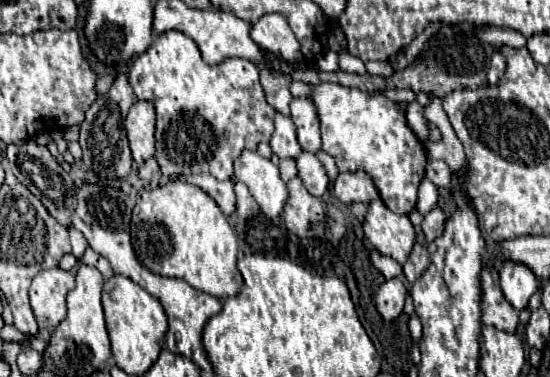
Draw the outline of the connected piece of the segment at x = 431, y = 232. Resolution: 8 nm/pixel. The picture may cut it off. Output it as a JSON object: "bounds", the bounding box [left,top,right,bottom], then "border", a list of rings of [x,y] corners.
{"bounds":[422,208,446,242],"border":[[[434,208],[432,212],[428,212],[422,220],[422,234],[426,238],[426,242],[432,242],[434,238],[438,238],[444,230],[444,222],[446,222],[446,212],[442,212],[440,208]]]}

